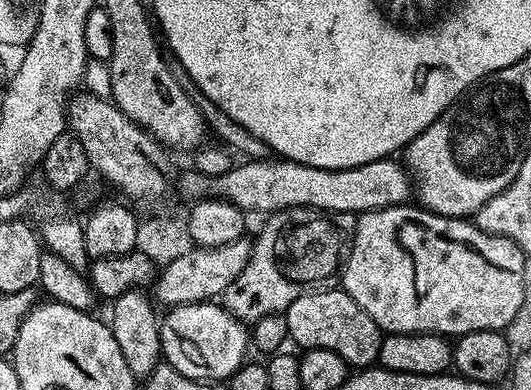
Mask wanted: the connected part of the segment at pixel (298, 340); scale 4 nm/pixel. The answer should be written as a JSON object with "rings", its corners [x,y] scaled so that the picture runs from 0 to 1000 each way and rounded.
{"rings":[[[627,738],[569,749],[567,762],[537,795],[533,810],[540,818],[544,874],[567,885],[569,897],[631,900],[631,910],[646,918],[659,941],[701,938],[718,897],[721,849],[706,818],[699,818],[699,808],[691,808],[691,797],[684,797],[684,787],[650,751],[648,738]]]}

